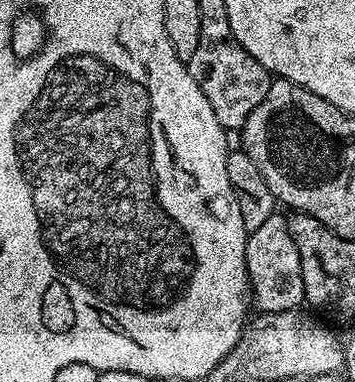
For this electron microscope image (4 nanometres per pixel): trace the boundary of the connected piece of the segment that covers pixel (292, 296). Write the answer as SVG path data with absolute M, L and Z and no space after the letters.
M275 214L268 218L268 222L263 222L256 226L256 230L246 237L246 269L250 279L250 290L252 293L252 304L258 312L272 313L282 311L292 311L297 309L304 300L304 282L302 281L302 271L300 270L300 250L296 250L296 242L292 242L290 225L287 217Z

